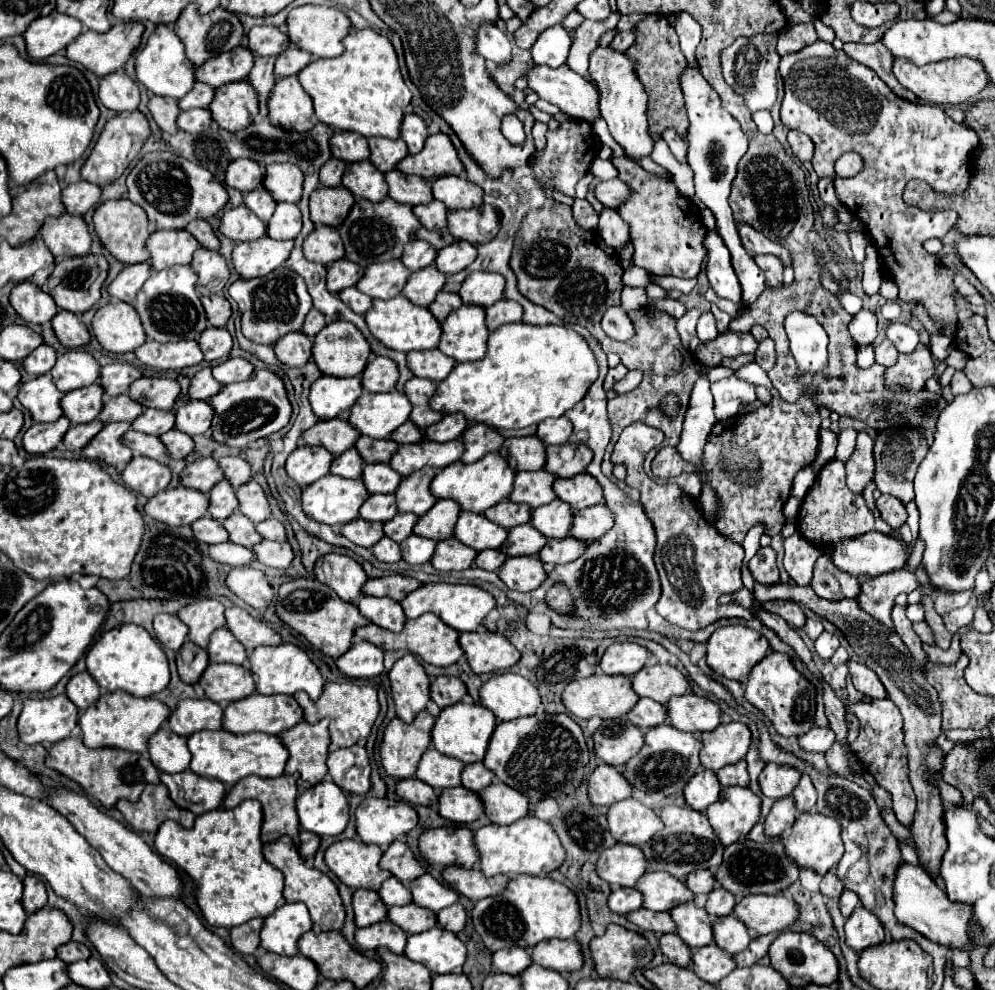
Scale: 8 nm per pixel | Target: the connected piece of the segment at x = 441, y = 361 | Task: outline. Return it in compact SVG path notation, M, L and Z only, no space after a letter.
M435 348L435 350L425 350L425 352L409 352L407 364L415 376L441 382L449 376L451 368L457 362L449 360L449 356L445 356L439 348Z

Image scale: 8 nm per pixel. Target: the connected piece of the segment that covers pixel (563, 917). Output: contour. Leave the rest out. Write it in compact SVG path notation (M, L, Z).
M519 874L511 878L503 894L479 900L471 912L471 918L489 952L497 952L507 946L531 950L541 940L575 936L581 928L581 912L575 892L549 876L537 878Z

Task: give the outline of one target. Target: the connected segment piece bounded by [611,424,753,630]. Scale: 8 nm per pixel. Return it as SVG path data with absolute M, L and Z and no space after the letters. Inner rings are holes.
M629 424L629 428L625 428L613 448L613 454L611 454L611 462L621 462L627 466L627 484L629 486L635 486L639 488L641 492L641 504L647 512L647 516L651 518L651 522L655 524L655 530L657 530L657 552L655 552L655 564L657 564L657 570L659 570L659 576L661 576L661 588L663 588L663 594L657 602L657 612L669 620L671 624L679 626L679 628L685 628L685 630L699 630L699 628L705 628L707 624L719 620L719 618L753 618L749 610L741 608L739 604L721 604L719 598L723 594L733 594L733 592L739 592L743 588L743 582L741 582L741 562L743 562L743 546L741 544L733 544L729 542L727 538L723 538L717 528L713 524L709 524L703 514L701 514L701 508L697 506L697 502L687 496L677 484L657 484L653 482L645 470L643 470L643 462L647 458L647 454L659 446L663 440L663 432L653 428L653 426L647 426L647 424Z

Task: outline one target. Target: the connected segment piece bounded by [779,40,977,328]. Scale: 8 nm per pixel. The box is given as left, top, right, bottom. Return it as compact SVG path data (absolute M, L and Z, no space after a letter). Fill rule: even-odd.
M817 40L809 48L803 48L801 52L793 52L789 56L781 56L779 64L781 78L785 82L785 98L781 104L781 122L791 128L805 132L815 142L815 156L811 160L813 170L819 178L833 178L835 194L843 206L847 206L849 212L859 216L853 216L861 222L865 228L865 234L873 240L877 254L881 258L883 270L891 282L899 288L899 298L905 298L907 302L921 304L925 312L931 316L931 320L939 326L953 326L957 324L957 288L953 282L953 270L943 266L937 260L937 254L929 254L923 248L925 240L931 238L943 238L947 232L951 232L957 226L957 212L921 212L919 208L911 208L903 202L901 194L909 180L925 180L929 186L947 196L955 196L965 192L969 186L969 156L973 154L973 148L977 148L977 134L969 130L965 124L953 122L941 106L927 106L927 104L911 104L899 96L895 96L889 86L869 68L863 64L857 64L853 58L849 58L843 50L835 50L829 42ZM849 150L857 150L863 156L865 168L861 174L853 178L839 178L835 176L835 160Z

